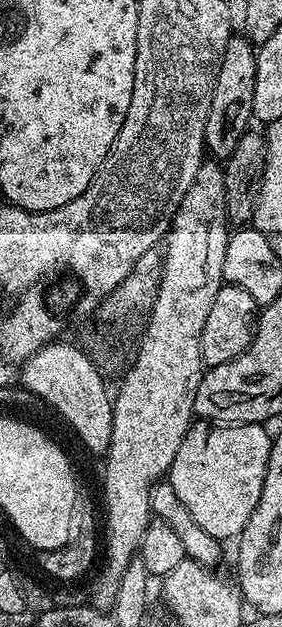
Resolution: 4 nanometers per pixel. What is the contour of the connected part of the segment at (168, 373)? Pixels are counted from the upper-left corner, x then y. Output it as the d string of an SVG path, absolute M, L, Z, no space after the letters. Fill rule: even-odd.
M204 162L188 186L188 194L180 198L180 206L172 218L170 228L164 237L162 255L162 278L150 314L146 318L144 331L137 341L138 353L134 365L126 372L118 396L113 397L114 417L112 418L112 442L104 453L104 502L106 504L106 526L102 528L102 554L106 556L106 566L102 576L92 590L91 605L103 610L114 605L119 579L128 562L135 559L143 532L152 519L150 510L151 490L157 478L163 477L170 469L180 442L188 434L195 419L194 403L196 390L202 381L204 365L200 354L200 334L204 334L204 322L208 310L216 302L216 294L223 288L224 250L228 246L228 221L224 202L224 168L218 162Z

